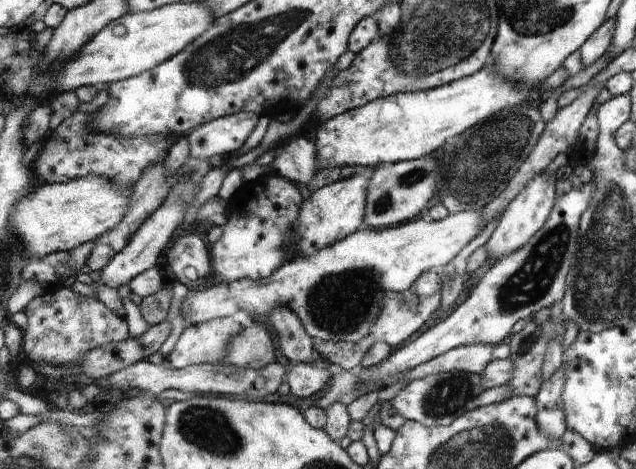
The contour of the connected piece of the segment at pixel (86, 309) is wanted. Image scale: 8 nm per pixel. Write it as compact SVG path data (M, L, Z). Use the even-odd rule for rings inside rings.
M71 288L60 289L57 293L43 294L37 297L26 309L28 326L25 329L24 351L33 362L45 365L77 365L89 351L109 343L127 341L131 337L127 317L109 309L103 301L95 297L81 296Z

